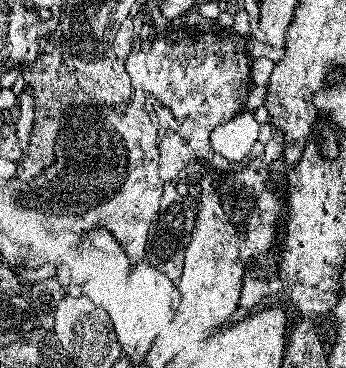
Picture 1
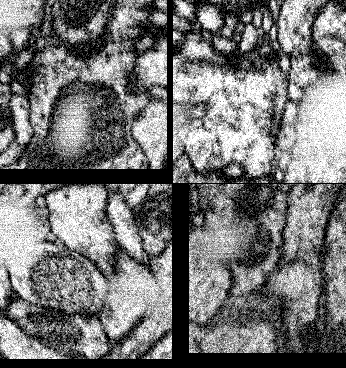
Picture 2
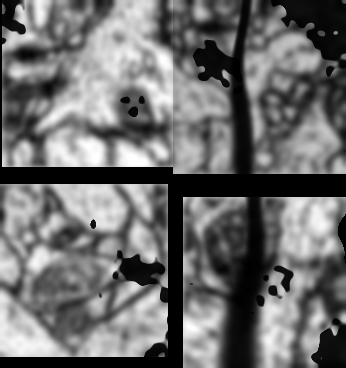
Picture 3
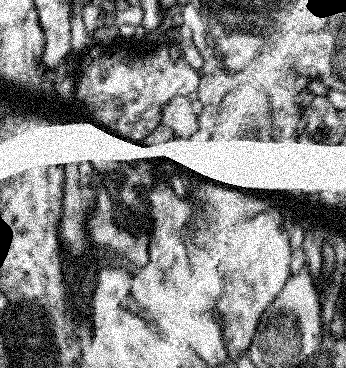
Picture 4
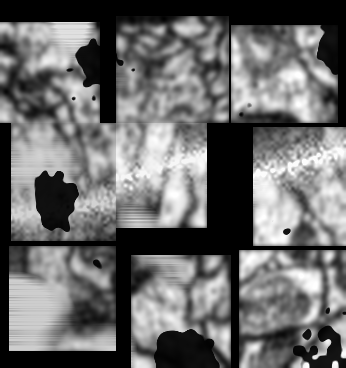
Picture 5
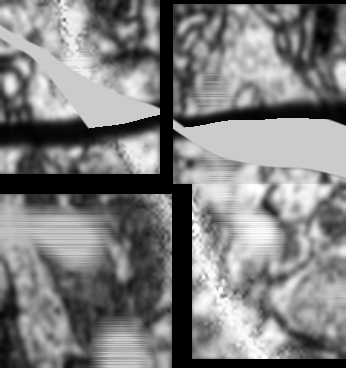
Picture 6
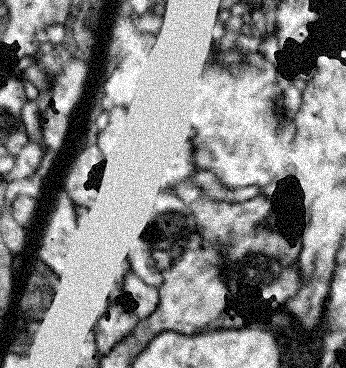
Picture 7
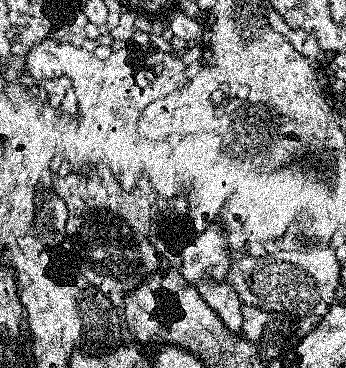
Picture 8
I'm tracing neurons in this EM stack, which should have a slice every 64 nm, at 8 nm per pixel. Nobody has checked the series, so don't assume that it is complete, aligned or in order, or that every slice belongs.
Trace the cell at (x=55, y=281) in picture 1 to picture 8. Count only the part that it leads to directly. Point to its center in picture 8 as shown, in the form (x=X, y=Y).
(x=311, y=231)

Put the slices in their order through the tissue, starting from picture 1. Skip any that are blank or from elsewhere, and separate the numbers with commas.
1, 4, 7, 2, 5, 8, 3, 6

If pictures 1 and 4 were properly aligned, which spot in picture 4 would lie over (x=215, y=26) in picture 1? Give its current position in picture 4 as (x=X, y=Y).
(x=116, y=44)

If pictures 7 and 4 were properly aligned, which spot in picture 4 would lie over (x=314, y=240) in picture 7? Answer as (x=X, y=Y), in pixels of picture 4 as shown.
(x=90, y=195)

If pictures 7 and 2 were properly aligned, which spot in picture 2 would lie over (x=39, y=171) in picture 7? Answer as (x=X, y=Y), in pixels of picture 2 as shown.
(x=24, y=156)

